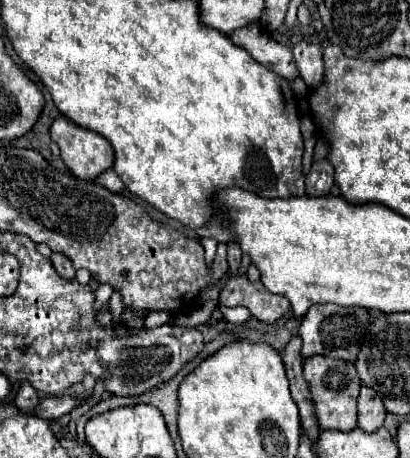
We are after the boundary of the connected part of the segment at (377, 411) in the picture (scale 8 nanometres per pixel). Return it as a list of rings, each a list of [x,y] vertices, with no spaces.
[[[361,386],[357,398],[357,410],[359,410],[359,428],[363,428],[365,432],[375,432],[383,426],[387,410],[373,388]]]

